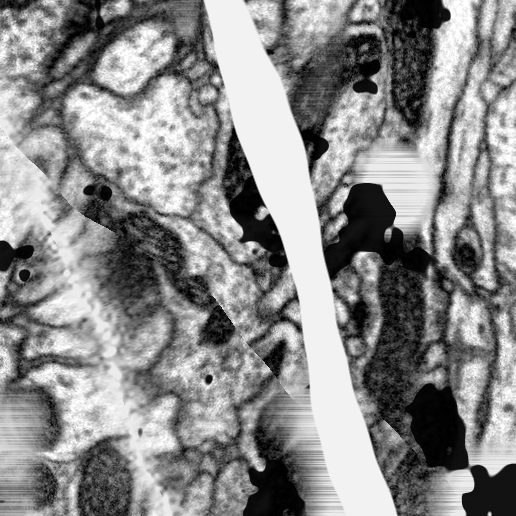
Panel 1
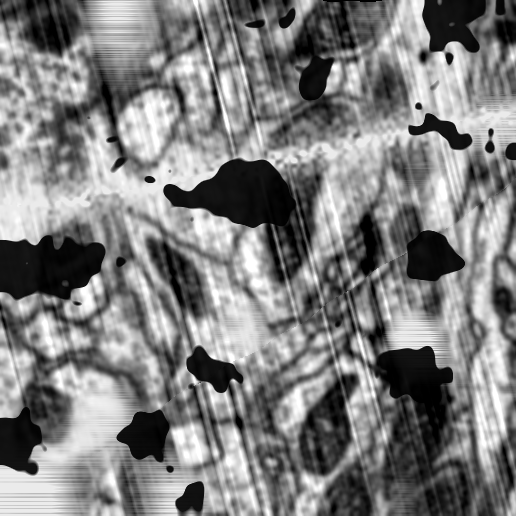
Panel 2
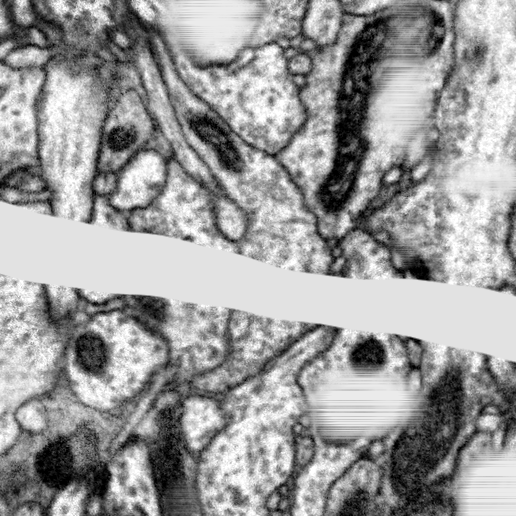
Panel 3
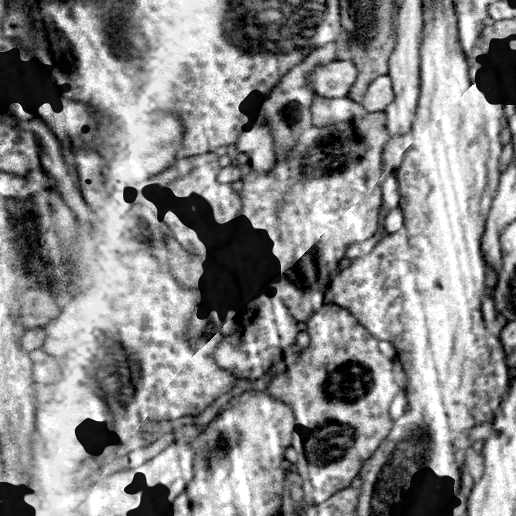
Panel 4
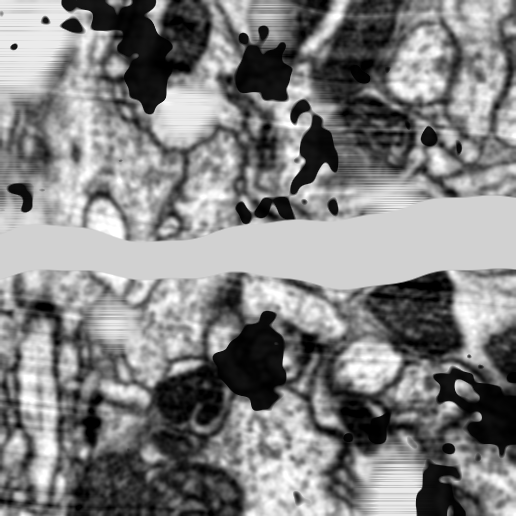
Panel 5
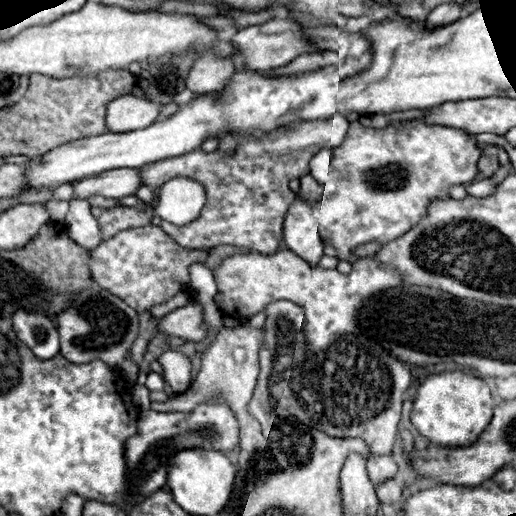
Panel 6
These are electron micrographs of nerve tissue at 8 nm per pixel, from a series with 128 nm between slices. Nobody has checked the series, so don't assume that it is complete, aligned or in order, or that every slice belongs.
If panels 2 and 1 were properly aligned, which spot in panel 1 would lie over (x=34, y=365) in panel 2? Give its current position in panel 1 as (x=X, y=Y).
(x=4, y=370)

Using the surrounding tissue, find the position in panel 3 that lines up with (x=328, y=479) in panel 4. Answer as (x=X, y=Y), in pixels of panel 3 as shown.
(x=340, y=452)

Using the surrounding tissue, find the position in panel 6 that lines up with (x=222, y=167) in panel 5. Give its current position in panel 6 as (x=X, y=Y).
(x=286, y=283)

